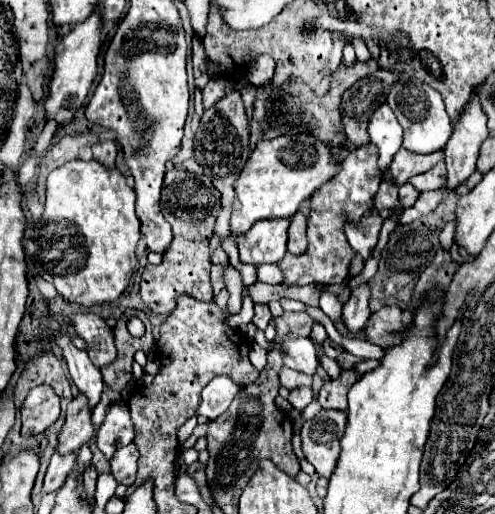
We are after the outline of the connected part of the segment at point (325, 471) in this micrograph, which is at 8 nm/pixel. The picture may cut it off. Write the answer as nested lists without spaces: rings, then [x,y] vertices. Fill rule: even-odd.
[[[321,410],[301,428],[303,454],[319,476],[329,478],[339,458],[339,436],[345,430],[347,414],[341,410]]]

